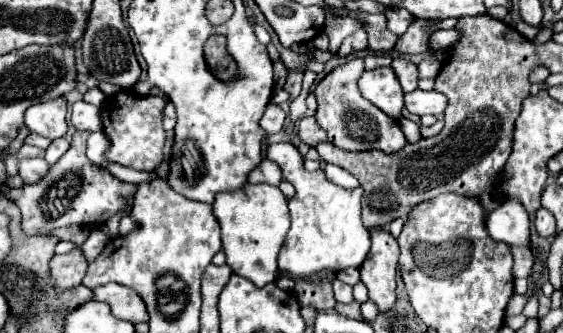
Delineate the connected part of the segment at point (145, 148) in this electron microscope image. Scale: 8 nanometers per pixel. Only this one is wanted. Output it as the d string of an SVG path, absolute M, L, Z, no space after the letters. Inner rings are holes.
M118 92L104 100L100 116L104 122L104 132L110 138L108 158L122 166L134 170L154 170L162 160L164 146L164 128L162 128L162 110L166 100L160 96L138 96L134 92Z

